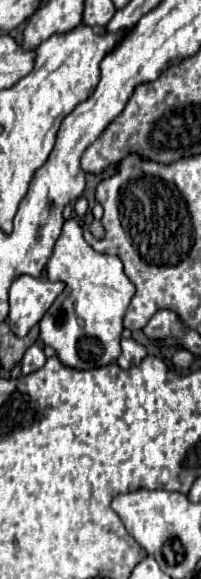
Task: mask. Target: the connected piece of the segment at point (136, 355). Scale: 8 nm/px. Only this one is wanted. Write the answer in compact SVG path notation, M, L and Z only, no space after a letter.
M122 339L122 353L116 359L116 365L120 365L122 369L130 369L136 363L140 363L144 355L146 355L146 349L140 343L136 343L134 339Z

